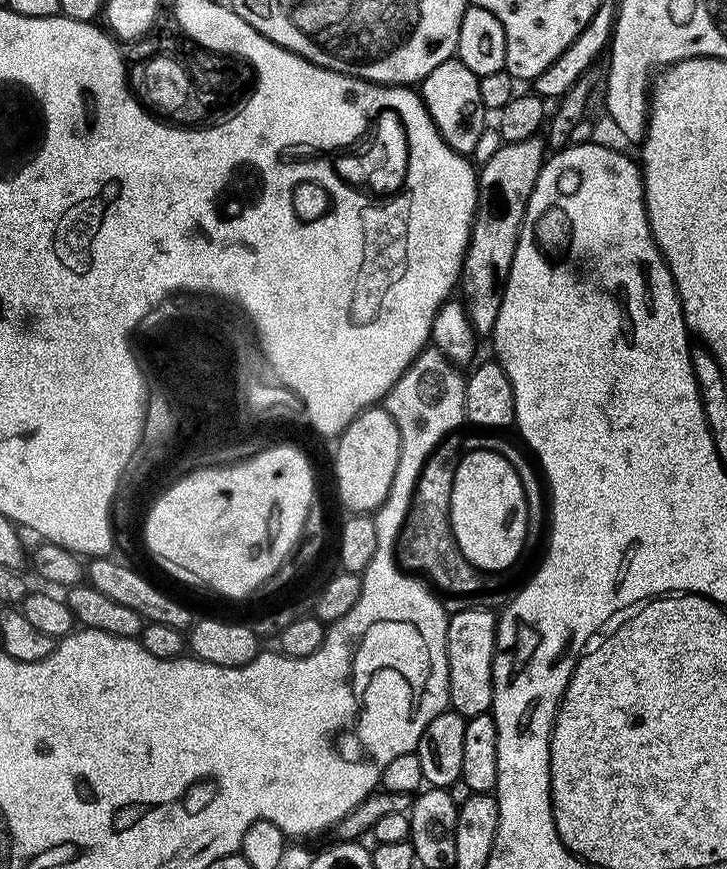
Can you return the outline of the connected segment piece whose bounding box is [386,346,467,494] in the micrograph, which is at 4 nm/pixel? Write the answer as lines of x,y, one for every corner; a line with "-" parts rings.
435,346
429,347
410,366
410,370
394,386
386,401
388,413
396,419
404,449
398,462
398,474
394,478
393,493
411,494
416,489
418,478
431,458
432,453
453,435
455,428
466,424
465,412
467,410
466,378
461,369
452,364

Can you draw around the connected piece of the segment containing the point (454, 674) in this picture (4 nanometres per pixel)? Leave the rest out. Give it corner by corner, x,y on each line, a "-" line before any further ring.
468,608
448,621
448,650
450,662
450,708
468,722
492,711
494,702
494,662
500,621
497,613
484,608

